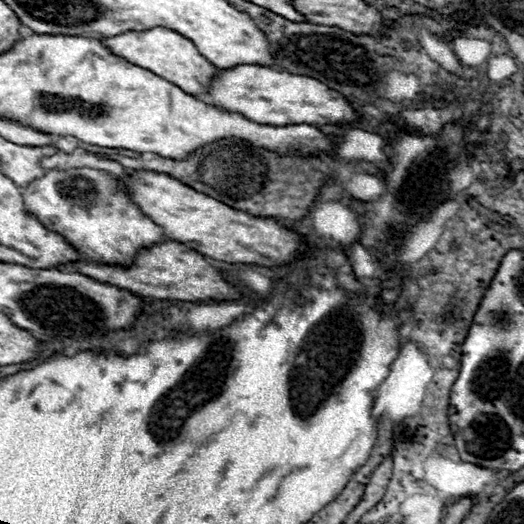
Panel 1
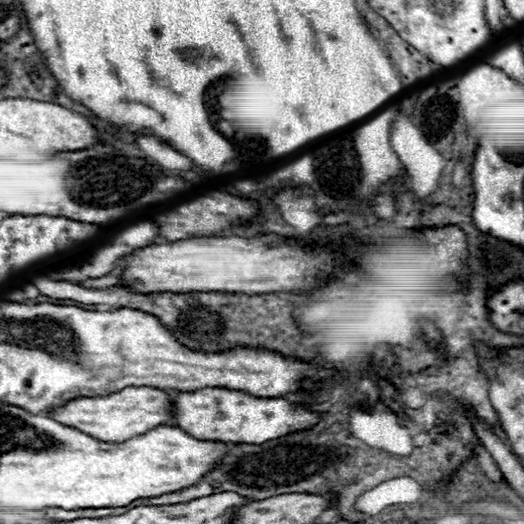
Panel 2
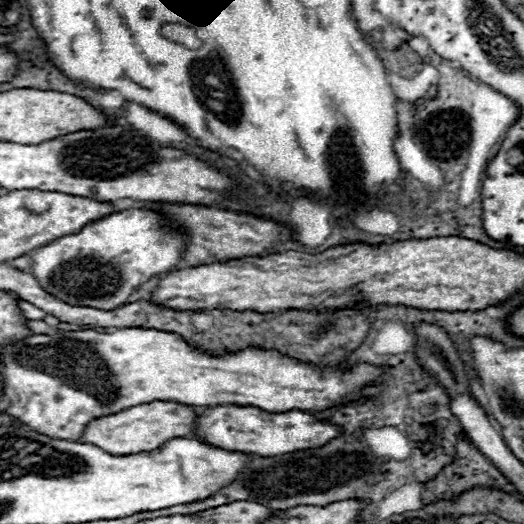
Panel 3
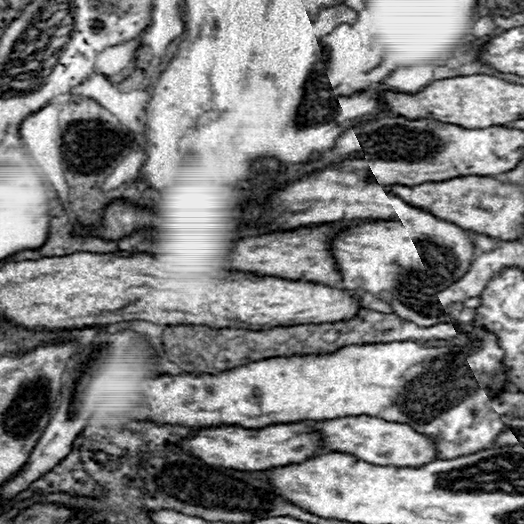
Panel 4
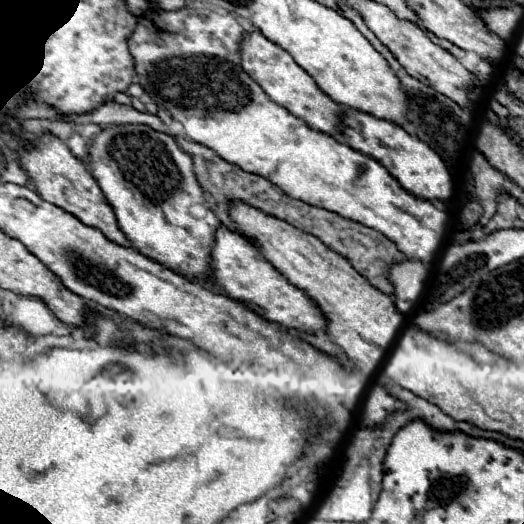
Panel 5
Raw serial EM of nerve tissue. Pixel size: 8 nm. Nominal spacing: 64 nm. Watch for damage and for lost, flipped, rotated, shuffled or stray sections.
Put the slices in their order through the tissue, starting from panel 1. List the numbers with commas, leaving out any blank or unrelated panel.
1, 2, 3, 4, 5

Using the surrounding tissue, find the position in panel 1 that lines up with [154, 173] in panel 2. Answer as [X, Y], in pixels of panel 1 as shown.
[115, 334]

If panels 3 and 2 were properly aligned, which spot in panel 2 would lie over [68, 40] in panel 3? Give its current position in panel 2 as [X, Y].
[74, 50]

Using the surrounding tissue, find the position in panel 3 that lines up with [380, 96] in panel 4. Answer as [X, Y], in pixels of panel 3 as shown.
[135, 111]

